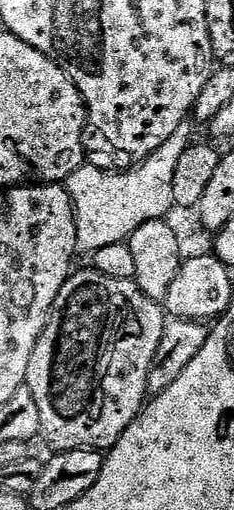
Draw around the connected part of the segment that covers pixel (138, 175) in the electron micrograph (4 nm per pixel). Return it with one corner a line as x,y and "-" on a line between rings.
184,124
157,149
147,161
133,169
115,171
98,169
89,163
83,164
64,184
74,203
74,213
78,216
78,243
87,254
93,255
98,249
112,247
112,243
129,242
130,237
142,224
149,220
160,220
167,216
169,209
175,208
172,195
172,179
176,176
176,166
180,155
192,143
189,124

